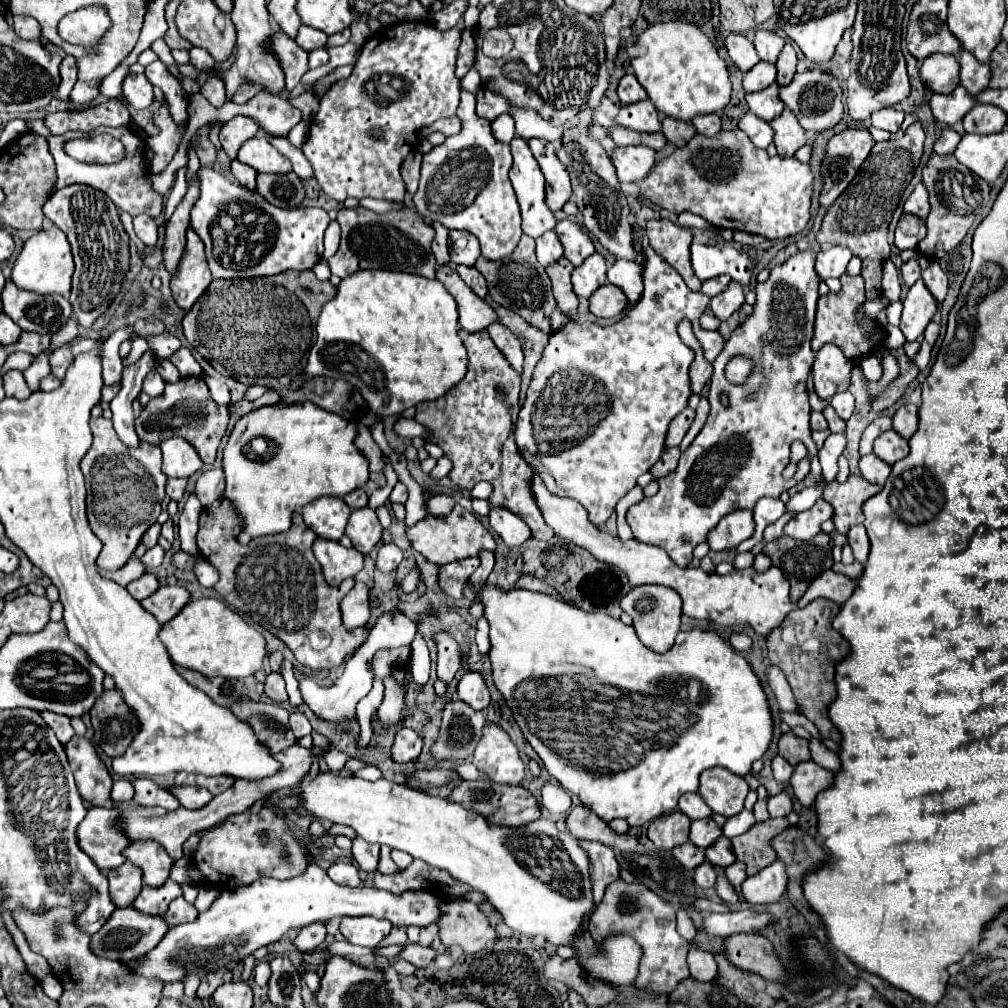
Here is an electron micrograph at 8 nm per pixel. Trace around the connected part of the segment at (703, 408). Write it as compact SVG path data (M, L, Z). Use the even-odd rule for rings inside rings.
M704 390L704 392L702 392L702 400L700 400L700 404L698 404L698 408L696 408L696 418L694 418L690 430L686 432L686 436L684 436L682 444L680 444L680 450L682 450L682 452L692 444L692 440L694 440L694 438L698 436L698 432L702 430L702 426L704 426L704 422L706 422L706 418L708 418L708 412L710 412L710 402L708 402L706 390Z

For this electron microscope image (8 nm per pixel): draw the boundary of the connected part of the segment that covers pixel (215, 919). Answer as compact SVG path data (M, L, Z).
M310 864L304 874L292 880L260 878L250 886L224 890L220 898L214 900L212 908L202 912L194 922L170 928L160 944L142 956L140 968L134 972L146 978L160 978L164 982L182 980L182 976L190 972L206 974L280 940L290 928L302 928L318 920L328 922L342 916L368 914L386 918L394 926L428 926L440 918L438 902L440 898L426 890L412 890L402 896L394 896L378 888L346 888L332 882L320 866Z

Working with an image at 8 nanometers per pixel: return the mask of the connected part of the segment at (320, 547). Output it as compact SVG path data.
M322 538L314 542L314 556L330 586L340 586L342 580L356 576L364 564L364 556L358 550L344 548L340 542Z

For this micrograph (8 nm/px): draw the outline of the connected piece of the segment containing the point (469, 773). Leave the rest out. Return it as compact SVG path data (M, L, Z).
M471 758L455 769L463 780L476 780L476 767L471 765Z

